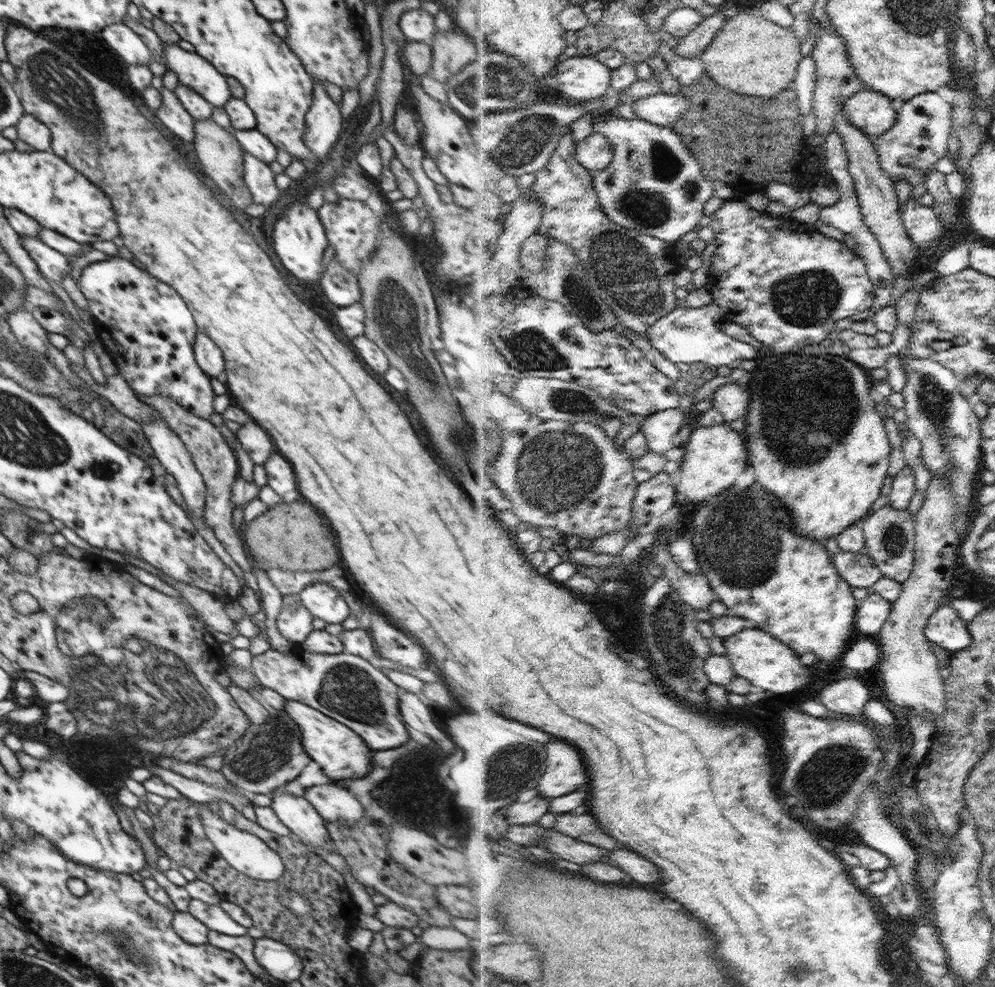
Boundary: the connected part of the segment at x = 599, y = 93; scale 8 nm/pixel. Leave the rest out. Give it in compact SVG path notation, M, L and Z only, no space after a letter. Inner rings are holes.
M564 57L556 68L562 98L588 102L607 97L613 89L613 70L597 57Z

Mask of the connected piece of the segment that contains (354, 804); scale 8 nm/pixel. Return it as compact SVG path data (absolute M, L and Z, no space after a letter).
M322 784L306 788L303 797L316 809L326 821L344 824L358 822L364 816L362 804L344 788L334 784Z

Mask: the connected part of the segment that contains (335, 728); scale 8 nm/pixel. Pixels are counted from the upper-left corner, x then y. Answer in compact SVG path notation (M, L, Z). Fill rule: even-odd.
M287 700L284 711L286 711L293 721L303 732L301 743L304 750L310 755L311 760L320 764L324 774L330 780L348 780L348 778L362 778L372 770L372 758L370 757L370 748L364 744L361 736L358 736L344 723L334 720L319 710L295 700Z

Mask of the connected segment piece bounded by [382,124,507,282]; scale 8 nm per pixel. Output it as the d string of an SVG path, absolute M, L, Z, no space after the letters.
M393 124L388 127L382 135L394 148L395 157L402 162L402 165L418 185L418 194L425 202L423 215L429 218L433 224L431 233L440 248L438 264L434 266L434 272L440 278L458 282L460 278L471 278L473 273L481 270L489 271L492 259L499 249L501 236L504 234L507 225L504 223L501 210L497 207L464 208L456 203L446 204L441 201L440 195L435 187L435 182L428 178L424 172L422 162L427 155L421 143L408 144L404 142L393 129Z

